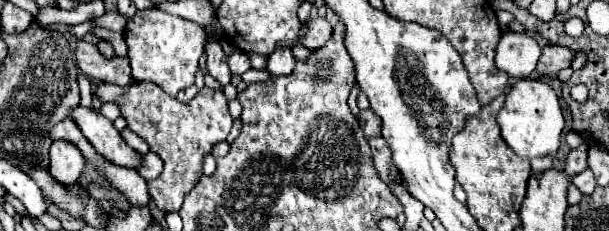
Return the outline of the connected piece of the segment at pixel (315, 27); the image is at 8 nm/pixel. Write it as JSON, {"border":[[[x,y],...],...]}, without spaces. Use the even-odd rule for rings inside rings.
{"border":[[[320,16],[308,18],[308,20],[306,20],[306,28],[308,28],[308,30],[306,30],[306,36],[304,36],[304,40],[302,40],[302,46],[310,48],[310,50],[316,50],[316,48],[324,46],[324,42],[326,42],[326,40],[330,38],[330,34],[332,34],[328,20],[326,20],[326,18],[320,18]]]}

